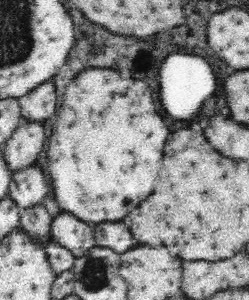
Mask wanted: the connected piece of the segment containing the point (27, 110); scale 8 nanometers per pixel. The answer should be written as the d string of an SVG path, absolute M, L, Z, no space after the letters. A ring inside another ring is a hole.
M46 82L44 86L38 86L32 93L18 99L18 103L24 121L46 122L50 116L54 116L58 106L54 84Z

